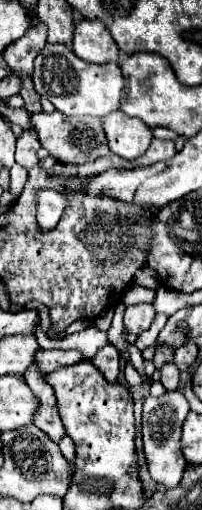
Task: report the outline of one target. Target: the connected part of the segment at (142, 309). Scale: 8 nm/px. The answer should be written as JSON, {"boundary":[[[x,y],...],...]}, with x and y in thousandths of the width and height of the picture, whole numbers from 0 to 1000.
{"boundary":[[[752,594],[644,598],[644,602],[624,602],[624,614],[614,614],[614,641],[653,657],[693,657],[703,649],[723,649],[743,641],[743,633],[762,629],[762,618],[772,618],[772,610],[762,610]]]}

